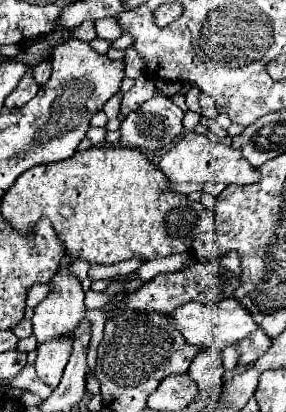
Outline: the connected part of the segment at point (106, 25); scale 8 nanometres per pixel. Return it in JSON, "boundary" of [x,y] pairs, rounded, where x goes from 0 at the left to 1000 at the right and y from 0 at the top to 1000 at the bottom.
{"boundary":[[[357,46],[357,51],[343,51],[336,56],[336,75],[343,75],[343,90],[378,95],[378,100],[399,100],[399,95],[427,90],[427,70],[413,66],[406,46]]]}

